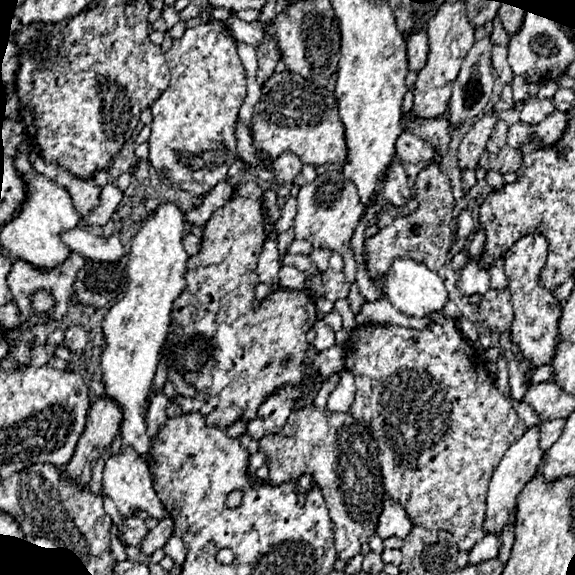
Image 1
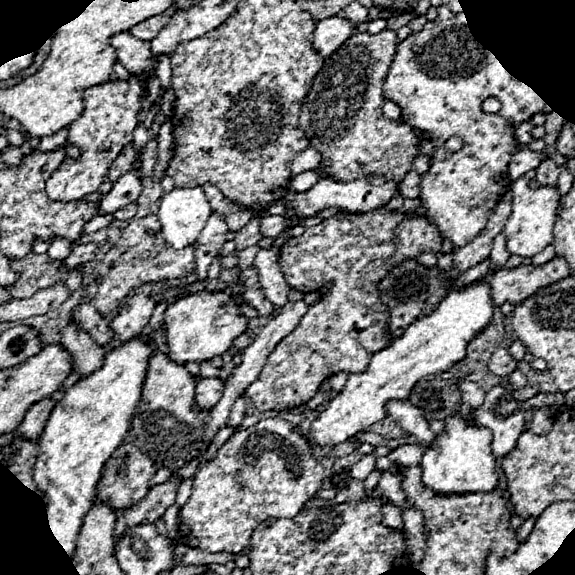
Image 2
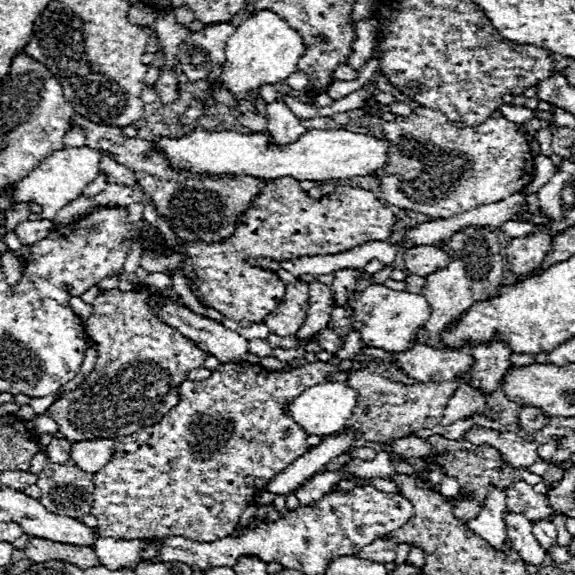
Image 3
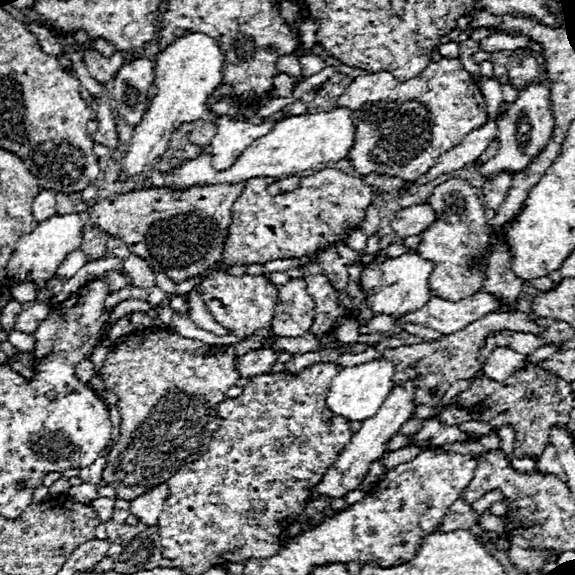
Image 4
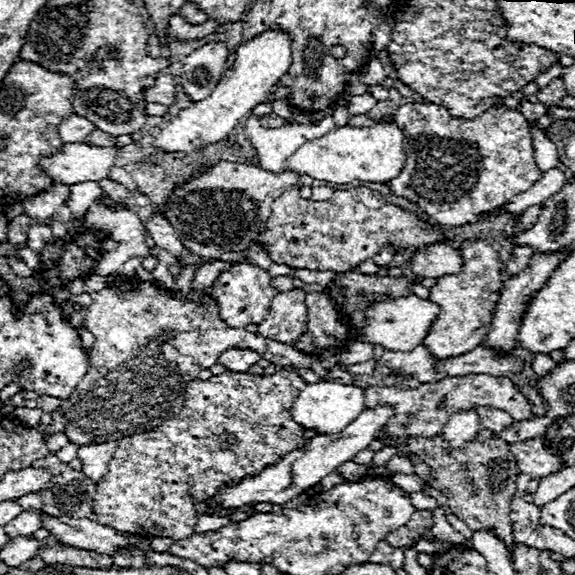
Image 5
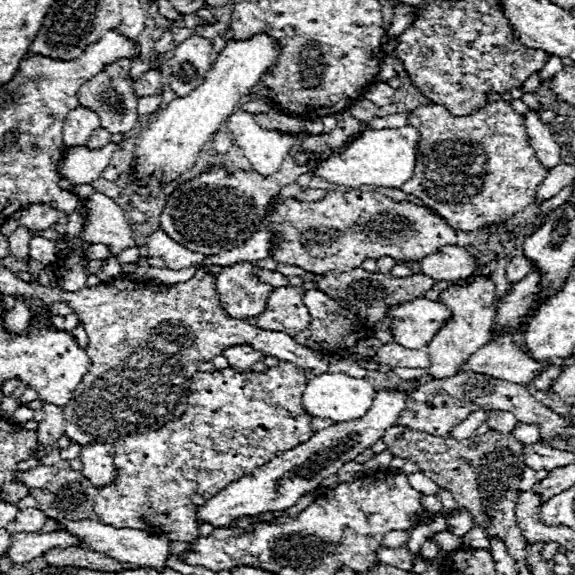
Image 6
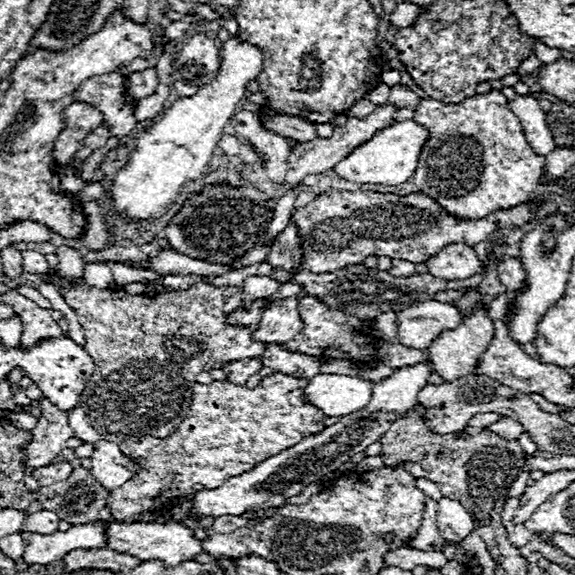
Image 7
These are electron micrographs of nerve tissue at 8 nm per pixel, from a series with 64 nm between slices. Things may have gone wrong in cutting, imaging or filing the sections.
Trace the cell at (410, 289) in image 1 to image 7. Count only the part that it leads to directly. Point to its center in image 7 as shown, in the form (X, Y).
(333, 395)

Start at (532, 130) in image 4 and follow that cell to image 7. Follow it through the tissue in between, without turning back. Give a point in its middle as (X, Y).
(546, 255)

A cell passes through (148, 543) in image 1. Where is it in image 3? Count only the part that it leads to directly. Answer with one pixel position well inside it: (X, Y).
(29, 232)

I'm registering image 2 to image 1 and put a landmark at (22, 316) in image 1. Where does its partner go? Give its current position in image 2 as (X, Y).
(525, 412)

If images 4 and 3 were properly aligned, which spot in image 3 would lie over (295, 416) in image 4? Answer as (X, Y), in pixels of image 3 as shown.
(258, 412)

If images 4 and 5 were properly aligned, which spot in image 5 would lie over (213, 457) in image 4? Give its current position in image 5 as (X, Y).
(165, 432)

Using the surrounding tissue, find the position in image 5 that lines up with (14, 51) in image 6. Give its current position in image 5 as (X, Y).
(5, 55)

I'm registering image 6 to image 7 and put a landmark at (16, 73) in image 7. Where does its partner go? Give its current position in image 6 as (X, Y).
(17, 75)

